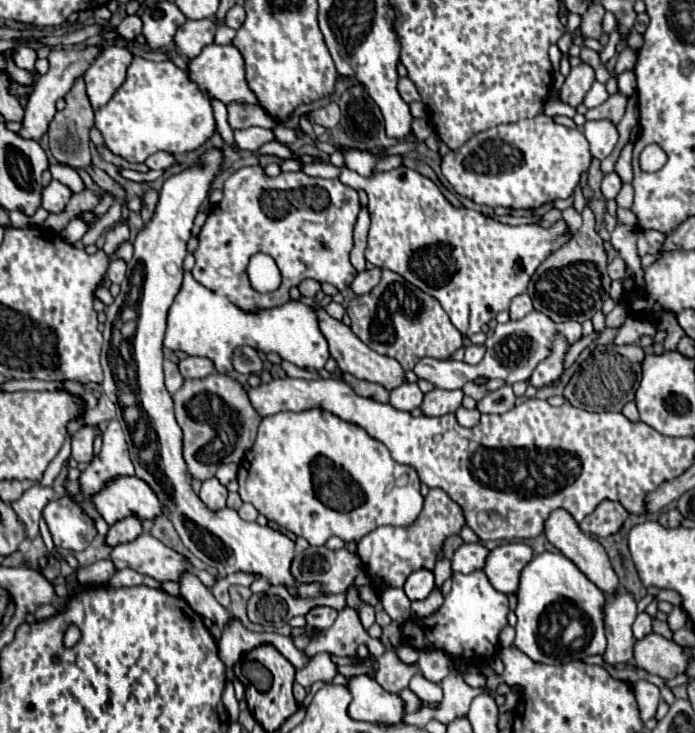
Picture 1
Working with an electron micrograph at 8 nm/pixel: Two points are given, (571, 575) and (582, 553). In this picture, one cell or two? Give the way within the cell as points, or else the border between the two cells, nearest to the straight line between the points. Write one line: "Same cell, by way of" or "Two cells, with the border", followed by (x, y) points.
Two cells, with the border (559, 552), (562, 552), (570, 561), (573, 561), (576, 567), (607, 598)

